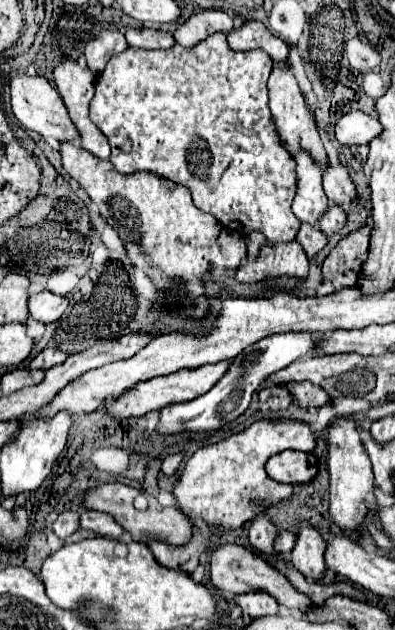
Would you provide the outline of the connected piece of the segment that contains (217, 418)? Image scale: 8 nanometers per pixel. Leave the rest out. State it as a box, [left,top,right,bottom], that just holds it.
[156,333,320,433]

